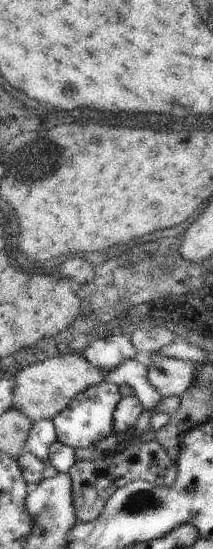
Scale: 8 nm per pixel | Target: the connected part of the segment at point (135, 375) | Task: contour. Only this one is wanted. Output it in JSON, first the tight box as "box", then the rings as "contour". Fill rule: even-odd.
{"box":[104,359,162,409],"contour":[[[134,359],[126,361],[124,365],[108,373],[104,381],[110,381],[114,385],[130,385],[140,403],[144,405],[144,409],[154,409],[158,401],[162,401],[162,395],[148,381],[148,367]]]}

